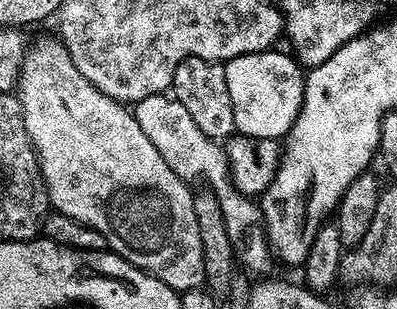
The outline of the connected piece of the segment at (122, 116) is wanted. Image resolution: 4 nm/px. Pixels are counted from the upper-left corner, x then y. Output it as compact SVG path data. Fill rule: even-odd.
M42 44L29 49L22 63L22 73L16 87L16 97L22 106L24 128L38 154L38 166L46 181L46 195L57 213L85 226L96 228L104 236L107 247L131 262L146 274L156 276L176 291L196 290L203 285L200 228L194 211L195 195L156 152L152 140L144 136L133 113L115 98L100 92L72 64L65 46Z

